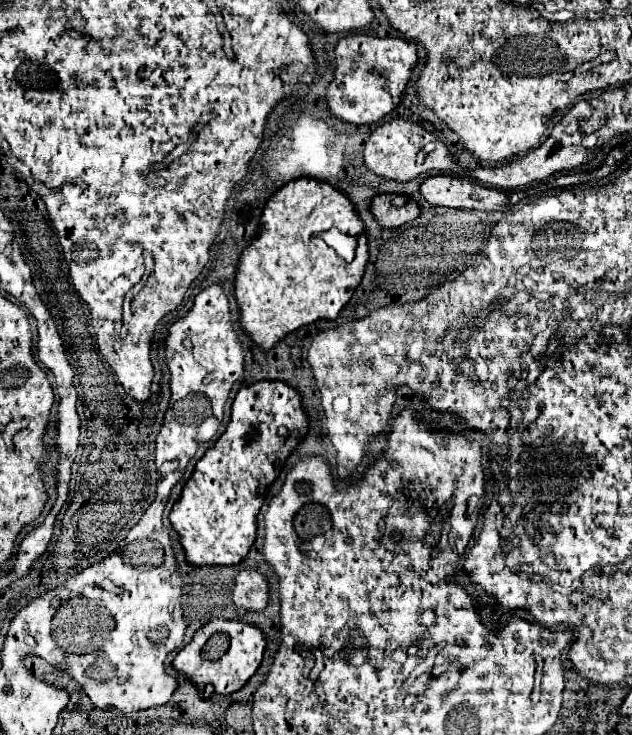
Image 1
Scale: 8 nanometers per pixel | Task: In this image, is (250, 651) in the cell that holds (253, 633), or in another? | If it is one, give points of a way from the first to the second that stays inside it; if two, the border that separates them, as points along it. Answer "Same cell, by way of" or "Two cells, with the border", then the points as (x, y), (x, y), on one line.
Same cell, by way of (249, 642)

